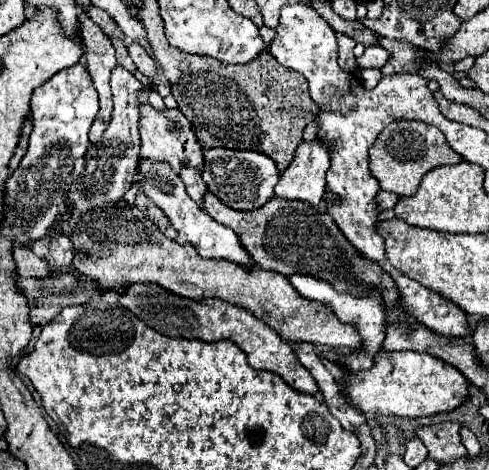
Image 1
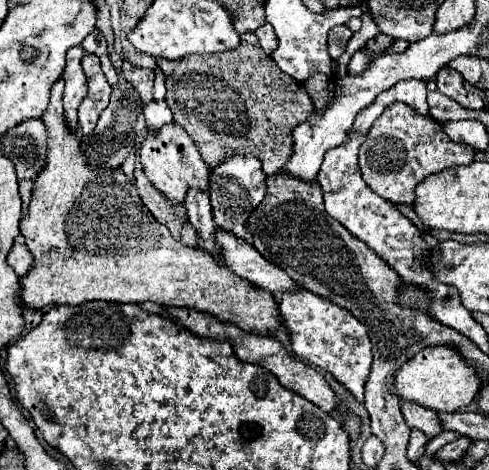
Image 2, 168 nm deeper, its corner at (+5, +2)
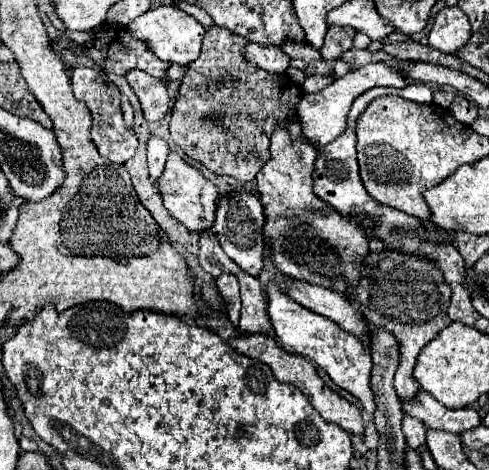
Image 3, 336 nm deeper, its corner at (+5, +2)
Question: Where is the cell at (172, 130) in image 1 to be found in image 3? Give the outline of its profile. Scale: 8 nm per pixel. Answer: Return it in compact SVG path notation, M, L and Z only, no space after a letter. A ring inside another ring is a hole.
M170 152L166 168L162 176L158 178L158 190L164 198L164 206L170 210L170 214L182 222L190 232L204 232L214 224L214 214L216 214L216 202L218 202L218 192L212 182L208 182L196 168L186 164L180 154Z

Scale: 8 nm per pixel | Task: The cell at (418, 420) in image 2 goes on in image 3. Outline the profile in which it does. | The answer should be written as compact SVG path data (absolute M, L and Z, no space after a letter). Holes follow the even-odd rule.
M380 240L370 242L370 256L366 256L360 284L350 290L350 298L358 304L362 316L370 324L386 328L392 336L396 336L400 346L400 364L394 376L394 388L402 400L412 400L414 394L420 390L412 376L416 356L420 354L424 344L438 334L438 330L452 324L446 314L450 296L452 290L446 284L436 262L426 256L412 256L388 250L380 244Z

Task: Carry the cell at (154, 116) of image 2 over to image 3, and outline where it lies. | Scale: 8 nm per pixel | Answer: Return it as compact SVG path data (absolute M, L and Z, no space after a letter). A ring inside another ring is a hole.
M150 138L148 140L148 170L150 170L150 182L156 186L158 176L162 176L164 164L168 158L168 144L162 138Z

